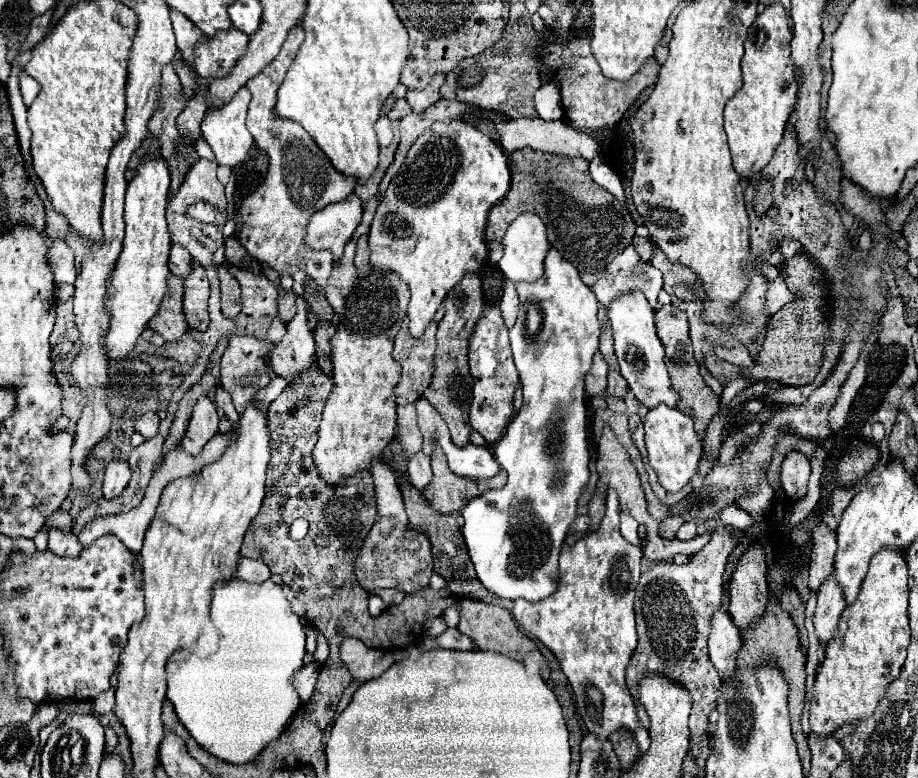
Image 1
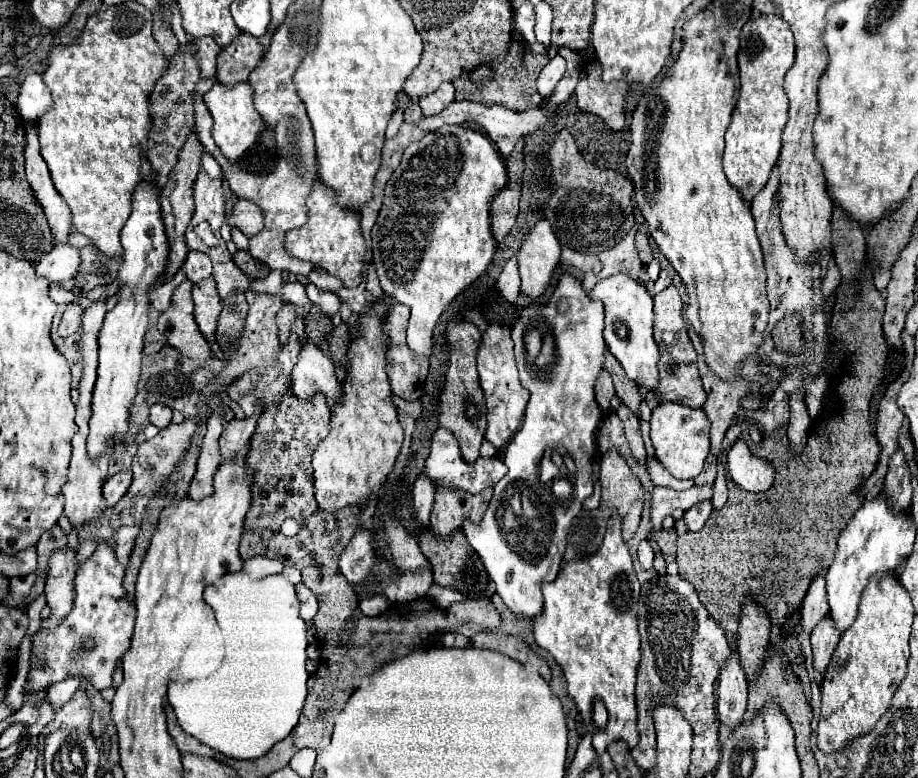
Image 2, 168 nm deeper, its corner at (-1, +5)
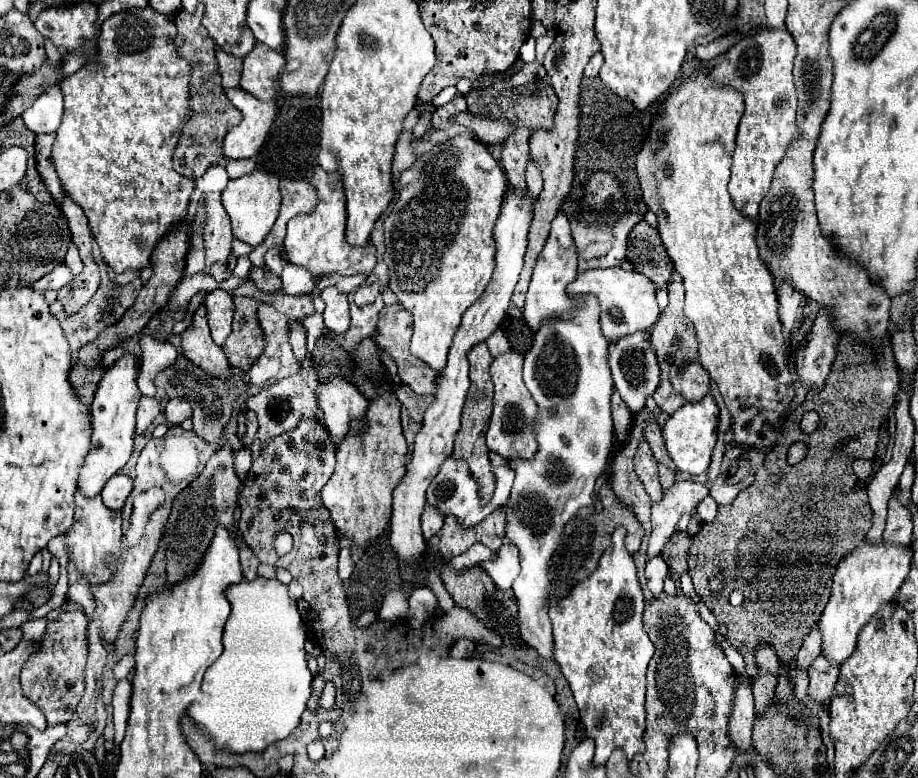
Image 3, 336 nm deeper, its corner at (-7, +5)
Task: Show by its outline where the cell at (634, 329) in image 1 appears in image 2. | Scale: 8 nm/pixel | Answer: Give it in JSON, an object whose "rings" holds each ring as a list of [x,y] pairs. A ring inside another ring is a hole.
{"rings":[[[615,274],[601,280],[587,296],[591,300],[601,300],[605,306],[605,342],[609,352],[621,362],[631,380],[653,390],[659,382],[659,348],[653,338],[653,298],[647,288],[625,274]]]}

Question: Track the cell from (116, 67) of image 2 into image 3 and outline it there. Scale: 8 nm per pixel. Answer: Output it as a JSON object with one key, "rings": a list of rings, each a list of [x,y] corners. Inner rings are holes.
{"rings":[[[151,6],[121,10],[113,16],[109,16],[101,24],[101,34],[99,34],[99,44],[97,44],[99,52],[97,52],[95,62],[91,66],[83,66],[75,74],[63,78],[61,84],[59,84],[59,88],[63,92],[63,98],[65,98],[65,114],[63,114],[61,126],[57,128],[57,138],[55,138],[55,144],[53,144],[53,150],[51,150],[51,162],[53,162],[53,168],[59,176],[59,182],[61,182],[63,190],[67,192],[67,196],[83,208],[83,212],[89,220],[89,226],[93,230],[93,236],[95,236],[95,240],[101,248],[103,260],[117,274],[127,270],[127,268],[141,270],[141,268],[149,266],[149,256],[151,256],[157,240],[163,238],[173,228],[173,224],[181,222],[187,216],[187,206],[189,206],[189,200],[191,200],[191,192],[195,188],[195,182],[191,178],[183,178],[181,174],[177,174],[173,170],[173,164],[171,164],[171,156],[173,156],[173,150],[177,146],[179,134],[181,134],[181,122],[191,114],[189,104],[187,104],[187,98],[189,98],[189,64],[177,54],[175,44],[173,44],[175,36],[177,36],[175,24],[167,16],[153,10]]]}

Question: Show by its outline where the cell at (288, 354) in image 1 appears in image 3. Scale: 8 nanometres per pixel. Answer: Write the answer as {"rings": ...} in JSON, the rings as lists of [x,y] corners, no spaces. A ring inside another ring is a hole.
{"rings":[[[343,378],[319,380],[317,386],[317,406],[323,414],[321,422],[331,436],[343,438],[349,430],[349,420],[363,418],[367,412],[365,396]]]}

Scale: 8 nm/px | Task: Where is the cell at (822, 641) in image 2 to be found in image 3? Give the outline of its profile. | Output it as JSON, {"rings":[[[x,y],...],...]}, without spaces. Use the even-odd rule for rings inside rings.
{"rings":[[[819,654],[809,668],[809,680],[811,680],[809,696],[815,702],[827,704],[833,692],[833,686],[837,682],[837,676],[839,676],[839,668],[825,654]]]}

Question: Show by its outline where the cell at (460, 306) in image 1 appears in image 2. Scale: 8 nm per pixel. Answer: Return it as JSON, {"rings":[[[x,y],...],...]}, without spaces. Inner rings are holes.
{"rings":[[[451,322],[447,328],[447,342],[449,342],[449,370],[447,370],[447,382],[445,390],[441,394],[441,414],[439,414],[439,426],[445,426],[453,432],[453,436],[459,440],[461,454],[465,462],[475,462],[479,458],[479,446],[485,436],[487,420],[485,420],[485,400],[483,390],[479,386],[477,376],[477,350],[481,342],[481,332],[471,322]]]}

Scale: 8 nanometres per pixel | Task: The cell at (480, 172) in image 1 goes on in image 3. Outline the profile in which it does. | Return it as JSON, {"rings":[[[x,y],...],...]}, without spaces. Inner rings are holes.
{"rings":[[[459,134],[451,140],[435,144],[429,152],[417,156],[415,164],[401,172],[399,198],[383,222],[385,230],[385,264],[389,266],[389,288],[399,302],[413,314],[411,352],[441,372],[447,362],[451,338],[459,328],[463,312],[479,298],[491,280],[495,266],[493,228],[499,218],[503,194],[507,192],[507,176],[499,162],[471,134]]]}

